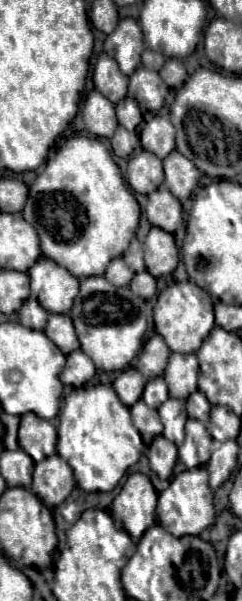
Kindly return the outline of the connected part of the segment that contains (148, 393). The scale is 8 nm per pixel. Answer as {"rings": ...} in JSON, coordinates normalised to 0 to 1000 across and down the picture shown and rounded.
{"rings":[[[632,629],[607,636],[599,652],[591,652],[591,669],[616,679],[657,679],[665,669],[682,669],[690,662],[698,662],[698,656],[690,656],[690,642],[682,642],[674,629]]]}

